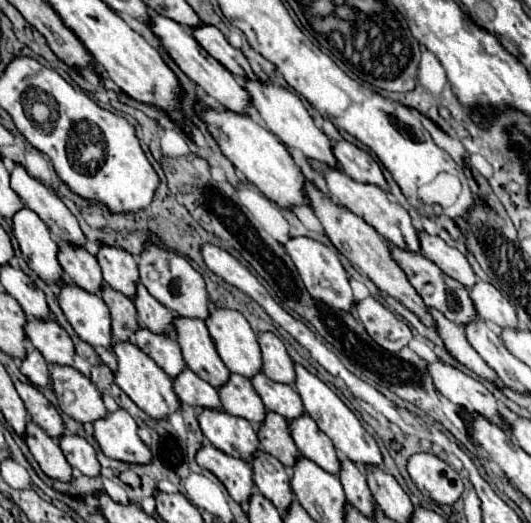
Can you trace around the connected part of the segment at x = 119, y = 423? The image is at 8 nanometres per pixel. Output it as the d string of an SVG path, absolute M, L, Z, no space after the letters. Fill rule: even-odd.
M123 408L107 412L105 418L93 422L95 440L99 442L103 454L113 460L147 464L151 462L149 448L137 436L137 424Z

